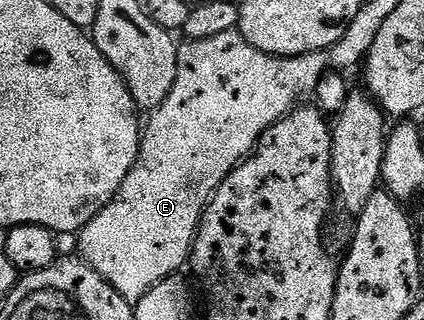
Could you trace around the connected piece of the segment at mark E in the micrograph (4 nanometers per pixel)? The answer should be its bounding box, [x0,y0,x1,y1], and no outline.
[77,22,380,302]

